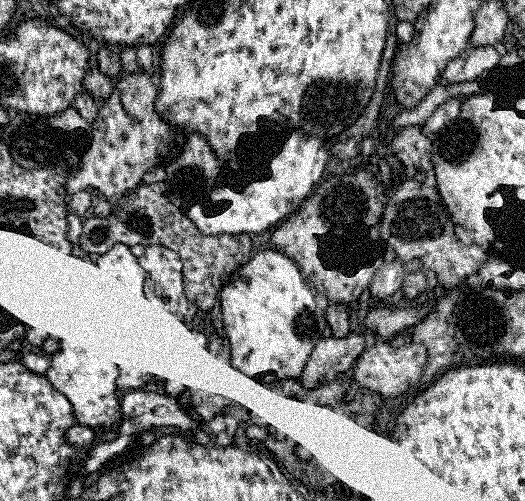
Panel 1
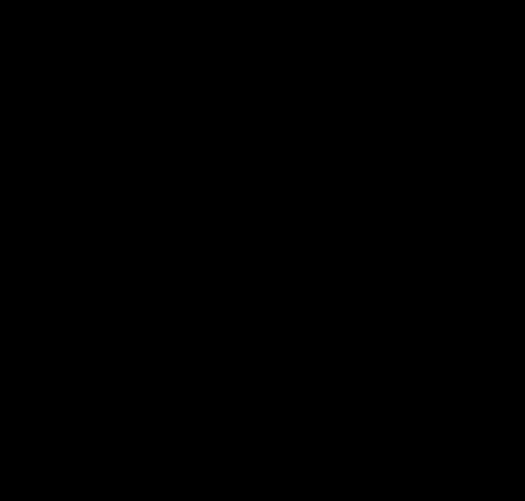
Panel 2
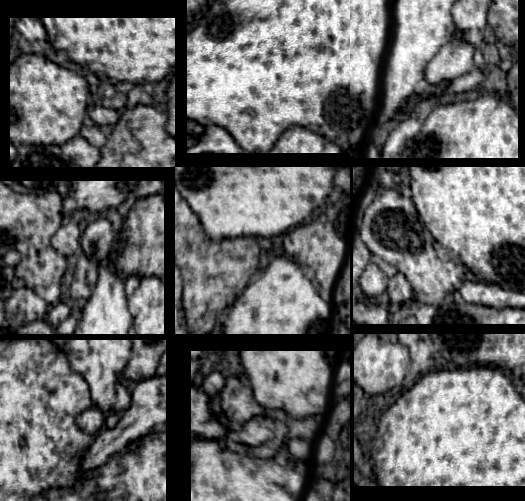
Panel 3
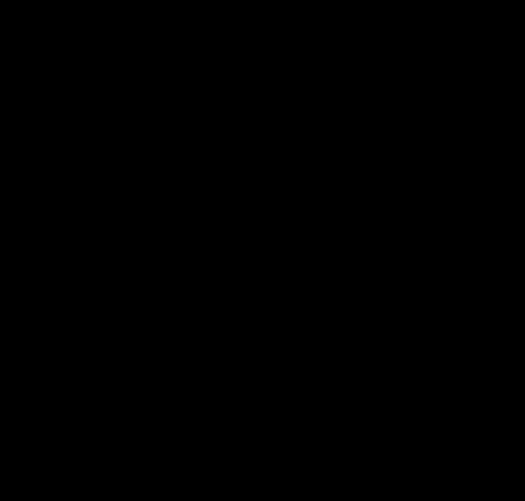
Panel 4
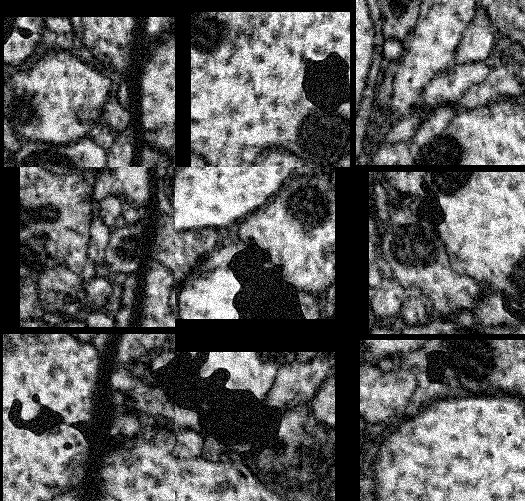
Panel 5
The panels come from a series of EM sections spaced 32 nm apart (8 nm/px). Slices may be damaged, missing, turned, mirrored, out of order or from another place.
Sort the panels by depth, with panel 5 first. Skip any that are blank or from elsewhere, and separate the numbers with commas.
5, 1, 3

